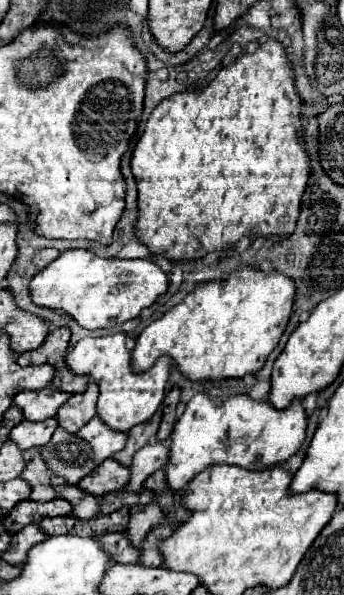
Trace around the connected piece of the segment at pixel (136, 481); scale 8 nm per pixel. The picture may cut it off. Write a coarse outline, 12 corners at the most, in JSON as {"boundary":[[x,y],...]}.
{"boundary":[[153,441],[137,451],[127,489],[139,493],[143,481],[163,469],[169,449]]}

